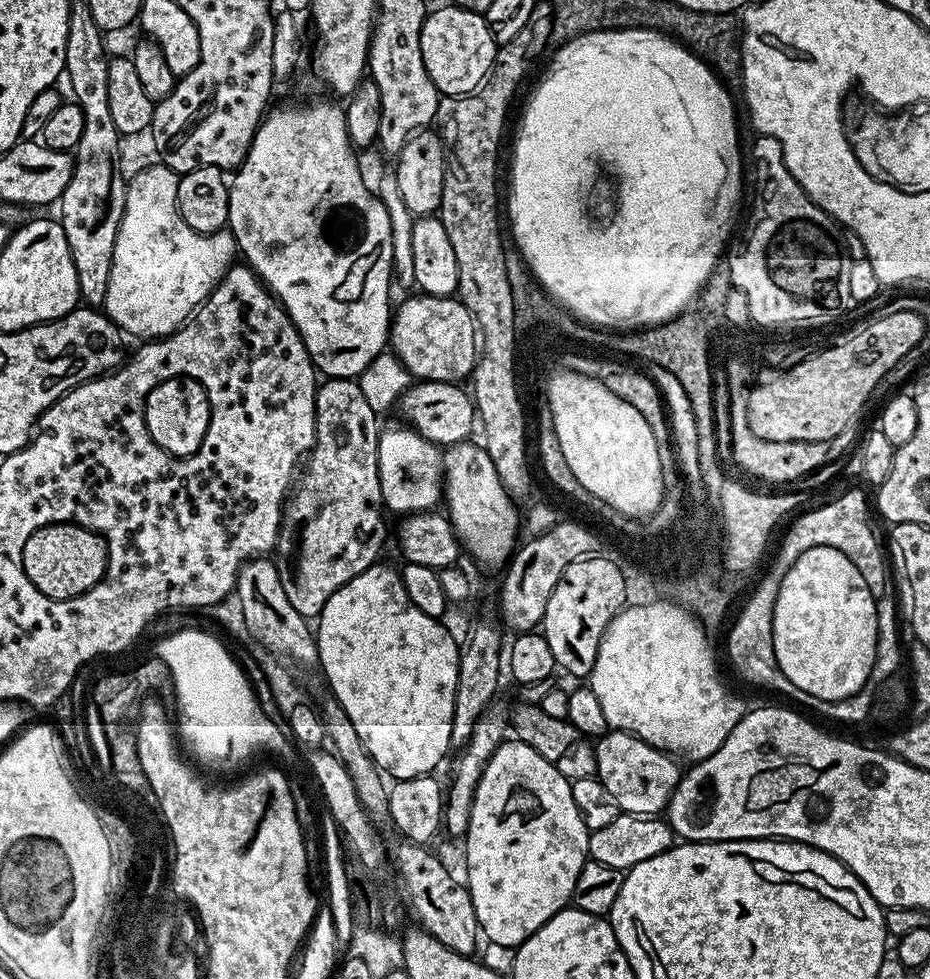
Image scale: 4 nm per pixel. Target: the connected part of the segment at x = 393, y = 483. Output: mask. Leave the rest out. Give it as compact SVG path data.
M411 426L384 428L378 446L378 474L382 486L382 498L389 513L411 514L435 509L442 500L442 485L446 480L446 456L441 445L432 444L424 435Z

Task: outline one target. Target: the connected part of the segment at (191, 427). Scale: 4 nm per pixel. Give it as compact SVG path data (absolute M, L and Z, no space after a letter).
M177 376L163 380L148 392L147 402L142 407L147 432L160 449L176 457L192 456L200 449L209 428L209 396L196 379Z

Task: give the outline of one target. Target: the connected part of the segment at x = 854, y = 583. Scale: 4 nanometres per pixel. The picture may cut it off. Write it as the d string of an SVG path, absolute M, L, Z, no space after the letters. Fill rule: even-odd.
M818 546L806 550L781 575L780 589L774 602L772 615L772 641L776 655L776 667L799 692L823 701L846 701L857 695L867 682L875 662L878 646L877 597L866 586L866 578L842 554L830 546Z

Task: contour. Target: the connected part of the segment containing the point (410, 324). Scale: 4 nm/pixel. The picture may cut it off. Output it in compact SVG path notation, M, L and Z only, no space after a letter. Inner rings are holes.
M423 294L409 295L409 300L395 309L390 325L390 348L397 358L406 366L406 370L417 381L447 380L449 382L464 382L476 369L478 359L478 329L476 319L470 314L468 307L458 298L451 296L425 296Z

